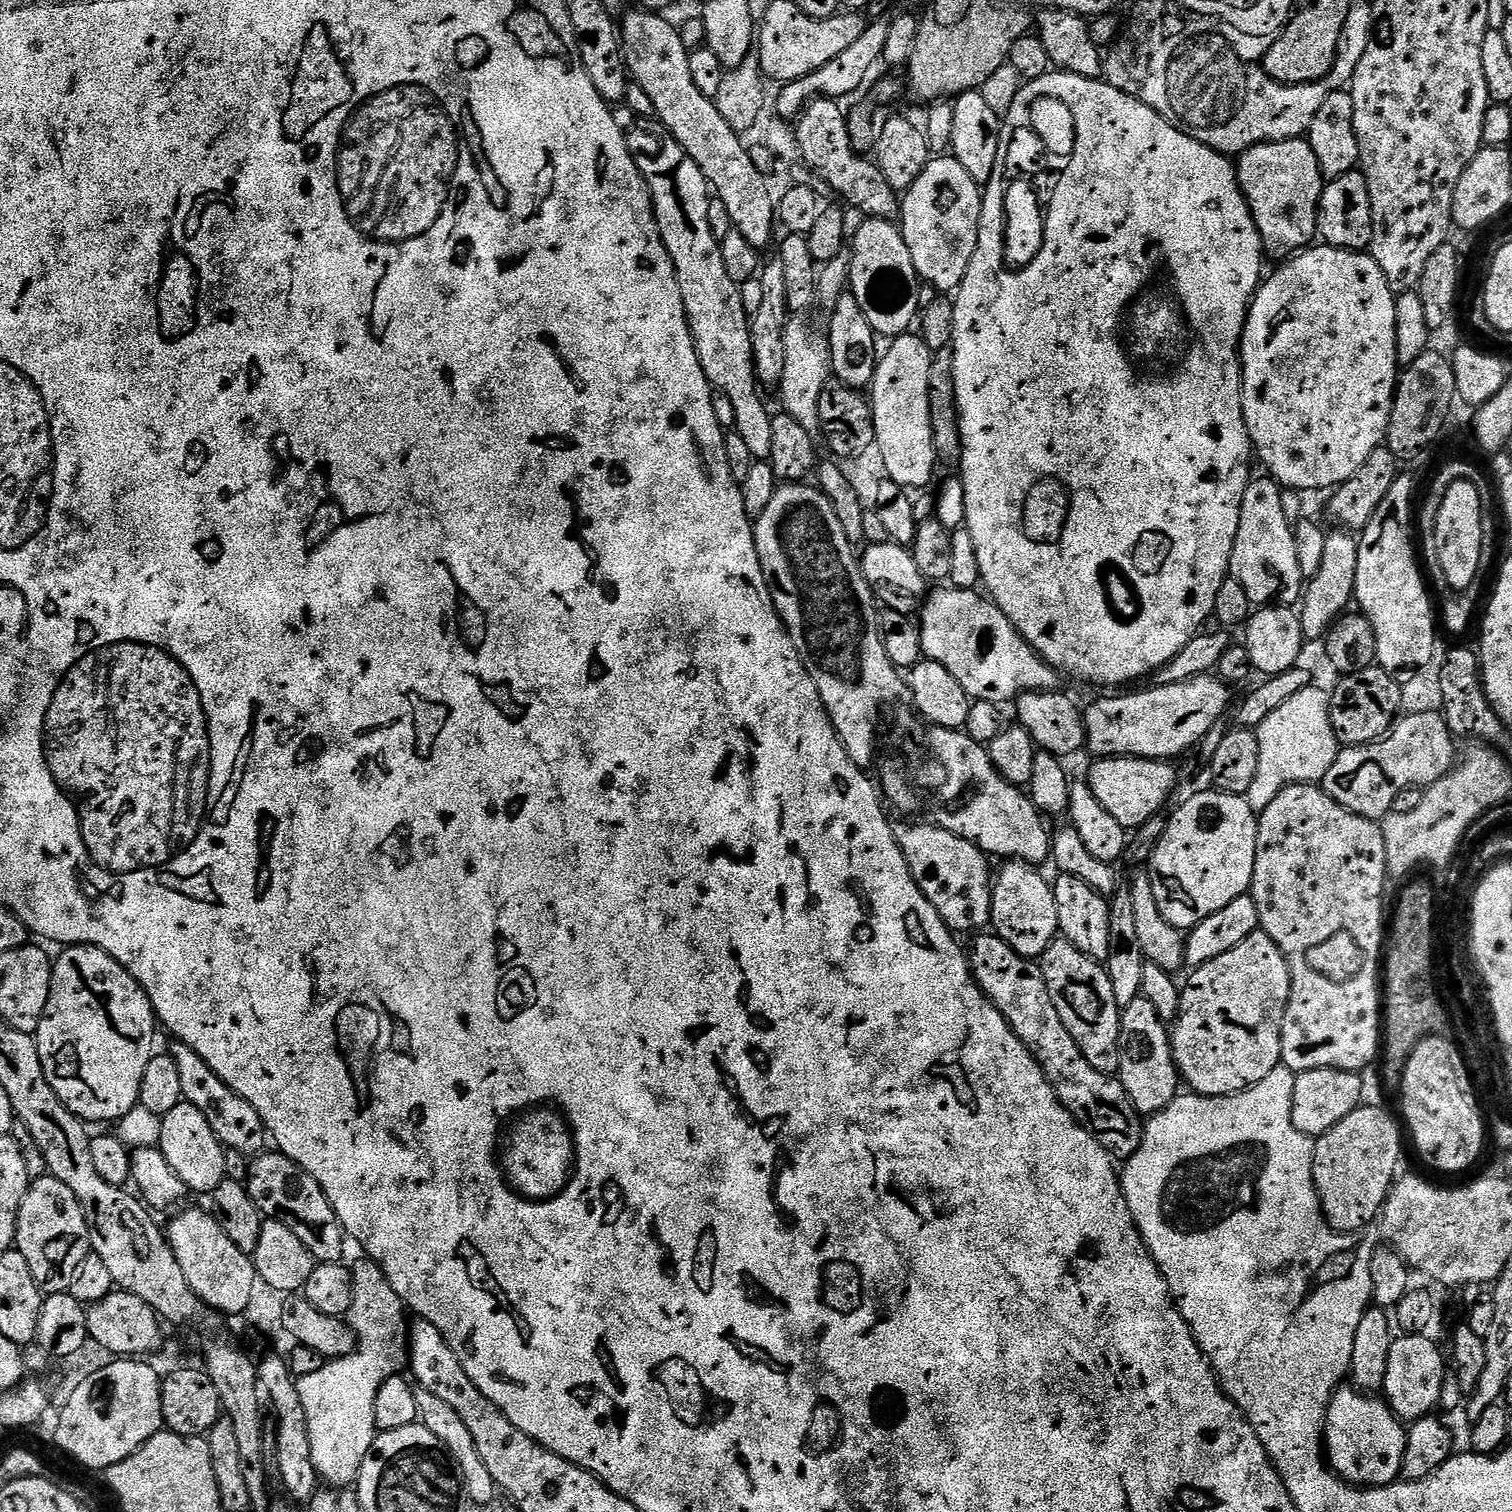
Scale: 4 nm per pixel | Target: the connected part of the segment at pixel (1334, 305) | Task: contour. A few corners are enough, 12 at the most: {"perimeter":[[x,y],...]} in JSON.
{"perimeter":[[1309,246],[1256,289],[1244,421],[1285,489],[1385,443],[1396,296]]}

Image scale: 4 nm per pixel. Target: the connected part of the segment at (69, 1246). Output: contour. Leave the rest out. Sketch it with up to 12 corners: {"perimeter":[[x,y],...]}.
{"perimeter":[[29,1183],[14,1248],[41,1293],[68,1290],[90,1251],[70,1186]]}

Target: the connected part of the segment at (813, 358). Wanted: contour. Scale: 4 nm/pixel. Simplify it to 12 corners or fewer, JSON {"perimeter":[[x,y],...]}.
{"perimeter":[[792,318],[778,387],[783,411],[819,433],[832,359],[823,331]]}

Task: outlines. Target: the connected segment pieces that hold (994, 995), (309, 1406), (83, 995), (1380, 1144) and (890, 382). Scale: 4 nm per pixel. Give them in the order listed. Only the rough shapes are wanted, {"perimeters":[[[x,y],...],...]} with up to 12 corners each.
{"perimeters":[[[977,935],[972,977],[1062,1107],[1113,1158],[1145,1121],[1086,1062],[1039,963]],[[351,1261],[356,1350],[296,1380],[317,1477],[352,1486],[374,1402],[408,1364],[410,1316]],[[101,948],[55,957],[34,1033],[81,1120],[140,1103],[144,987]],[[1355,1108],[1312,1145],[1324,1220],[1363,1233],[1397,1179],[1401,1125]],[[895,337],[870,385],[887,479],[924,490],[938,469],[932,351]]]}

